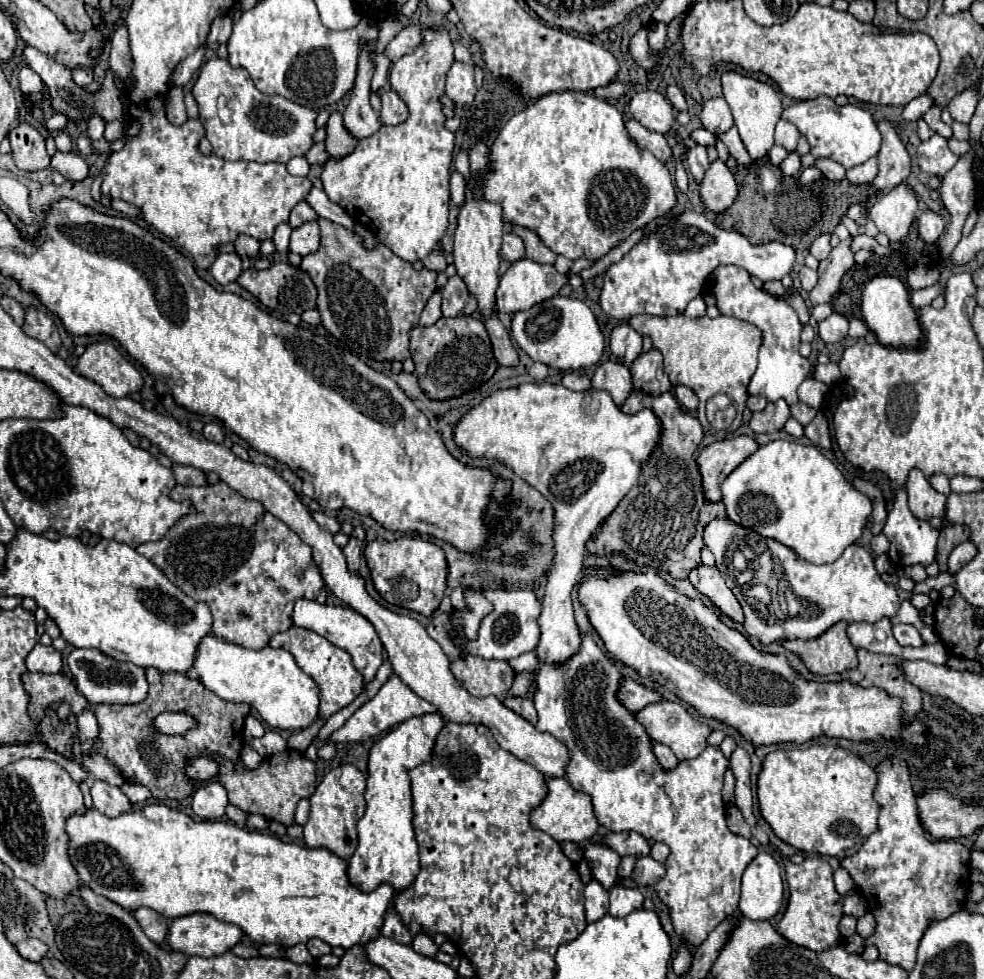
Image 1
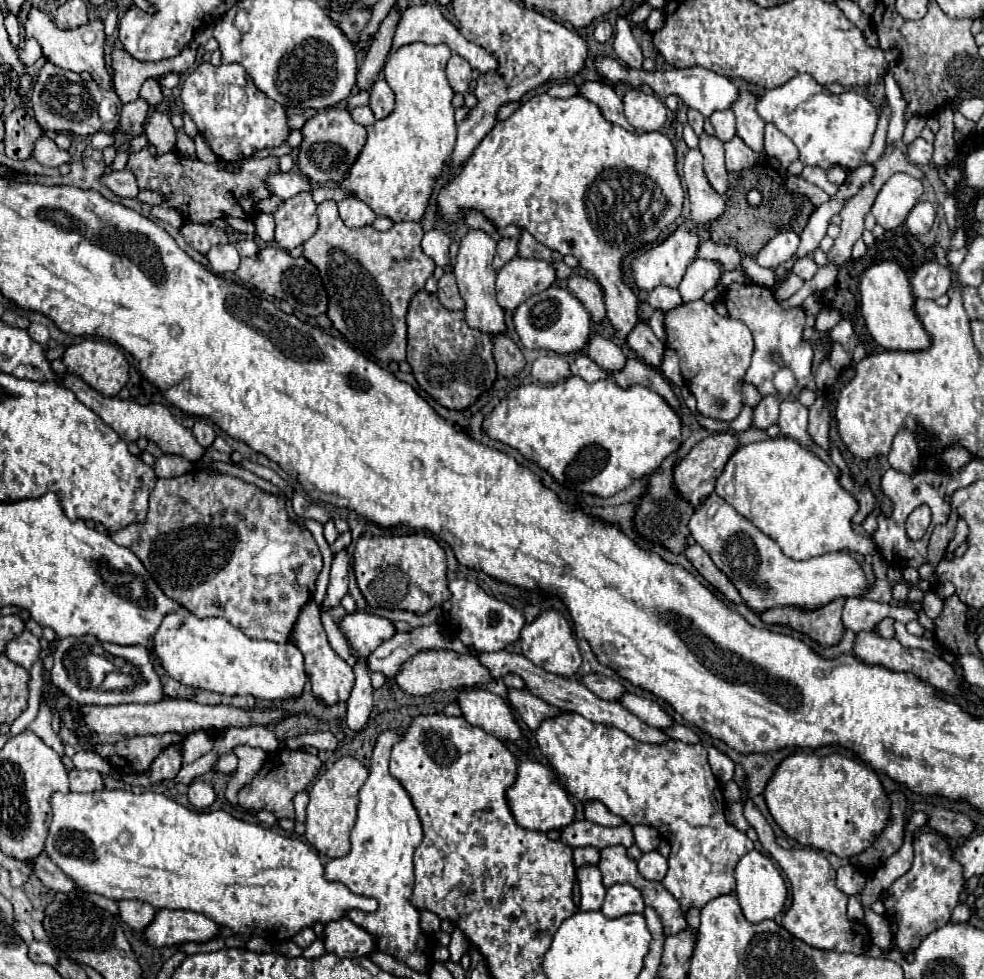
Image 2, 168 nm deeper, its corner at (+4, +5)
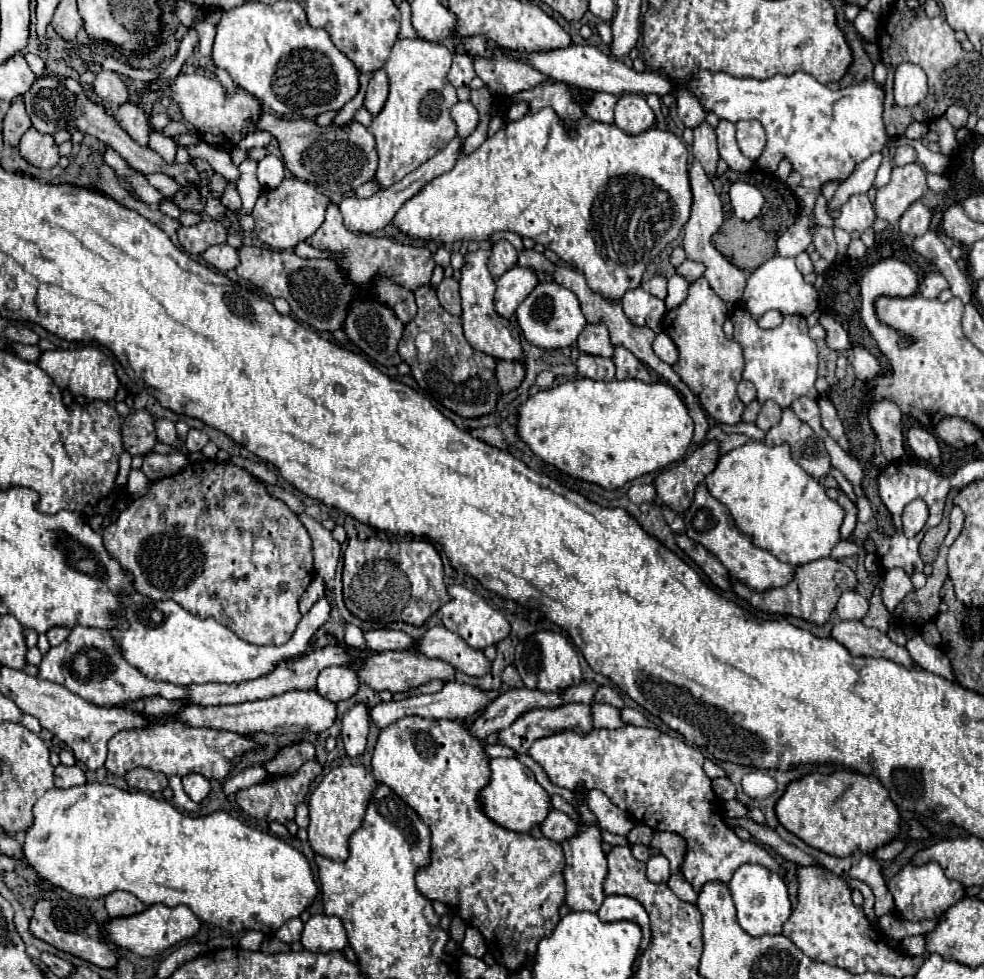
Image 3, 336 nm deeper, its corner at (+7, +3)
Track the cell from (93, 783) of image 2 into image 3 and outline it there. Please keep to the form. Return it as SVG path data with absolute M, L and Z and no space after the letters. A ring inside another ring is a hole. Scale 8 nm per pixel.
M58 765L54 771L54 783L60 789L68 789L74 785L84 785L86 783L86 775L82 771L82 767L74 765L74 767L66 767L66 765Z

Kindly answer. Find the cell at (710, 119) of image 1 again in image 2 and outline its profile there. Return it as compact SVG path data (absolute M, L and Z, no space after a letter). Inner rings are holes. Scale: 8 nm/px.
M715 111L711 115L711 123L715 127L715 135L725 143L735 137L735 115L733 111Z

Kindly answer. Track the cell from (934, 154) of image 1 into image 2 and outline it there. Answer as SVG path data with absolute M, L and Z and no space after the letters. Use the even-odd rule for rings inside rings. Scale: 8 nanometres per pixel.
M917 137L911 145L907 145L907 159L915 165L929 165L931 155L933 155L933 145L921 137Z

